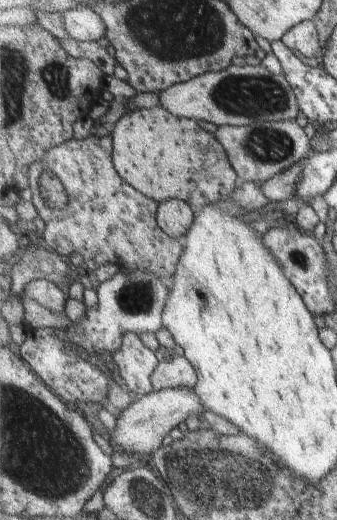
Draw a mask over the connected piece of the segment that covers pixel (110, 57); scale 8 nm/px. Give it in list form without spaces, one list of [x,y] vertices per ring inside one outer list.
[[[71,39],[65,41],[65,48],[70,55],[77,59],[86,59],[95,63],[106,75],[115,74],[118,58],[116,53],[111,54],[107,47],[101,46],[99,42],[78,41]]]

